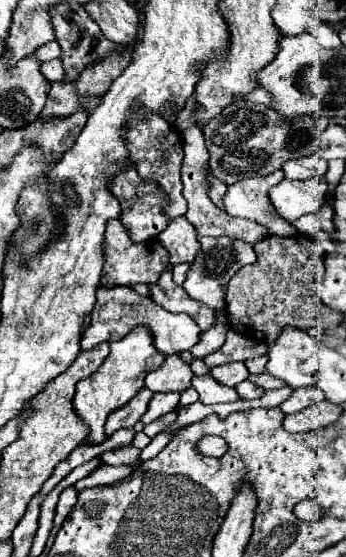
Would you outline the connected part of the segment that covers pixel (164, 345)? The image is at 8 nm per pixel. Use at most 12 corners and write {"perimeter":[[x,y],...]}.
{"perimeter":[[98,286],[82,350],[150,330],[162,354],[180,354],[202,332],[130,286]]}

